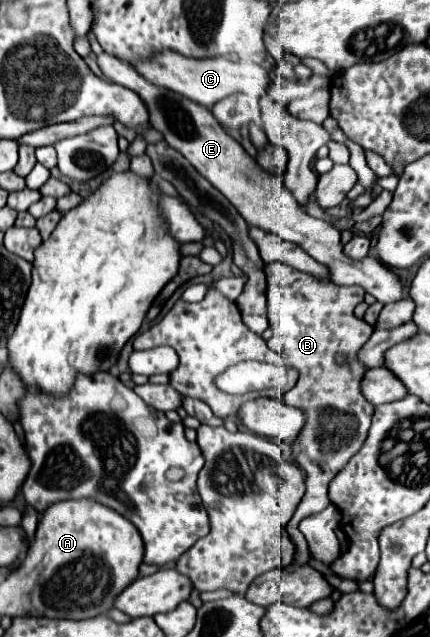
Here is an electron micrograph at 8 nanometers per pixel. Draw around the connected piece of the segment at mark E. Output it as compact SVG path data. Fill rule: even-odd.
M102 51L98 55L98 67L102 73L134 93L140 95L140 99L146 103L148 113L150 113L150 125L164 135L164 141L180 151L200 175L204 175L216 189L220 189L226 199L244 215L248 225L256 225L260 229L268 229L276 233L280 239L290 241L304 249L310 257L318 259L320 263L328 265L332 271L332 281L340 285L358 285L366 293L374 295L380 303L392 303L396 299L404 299L406 293L402 291L400 279L384 267L374 255L368 255L362 261L348 259L342 253L342 243L340 243L340 231L334 229L328 221L324 219L314 219L306 211L300 211L300 207L294 203L290 191L284 187L282 177L268 175L264 173L252 159L250 155L240 147L238 141L234 141L216 121L210 109L190 101L184 95L178 95L166 87L156 87L154 83L146 81L136 67L132 67L128 61L118 59L112 53Z

